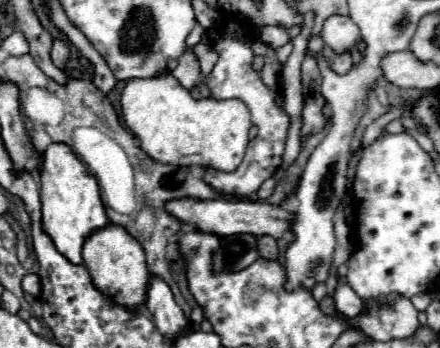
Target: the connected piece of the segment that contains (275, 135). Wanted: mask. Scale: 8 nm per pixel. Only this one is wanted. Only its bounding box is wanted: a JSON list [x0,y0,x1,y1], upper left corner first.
[204,26,290,196]

